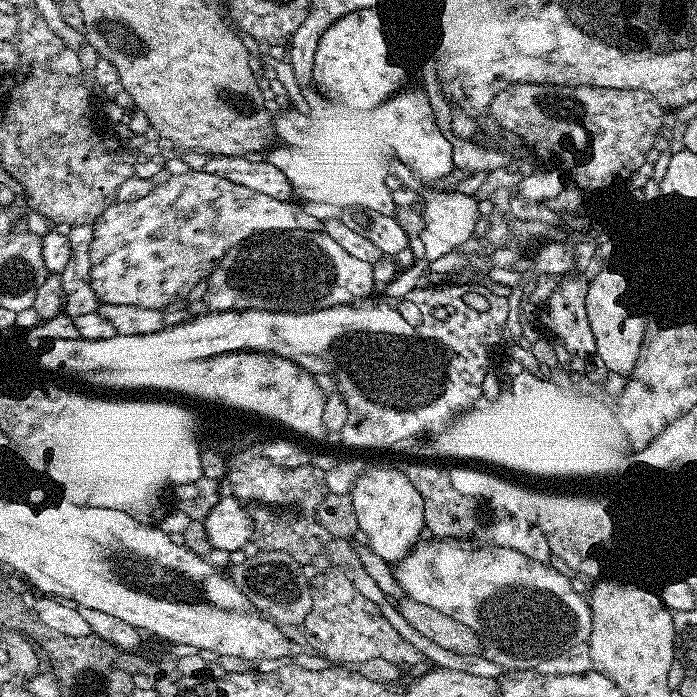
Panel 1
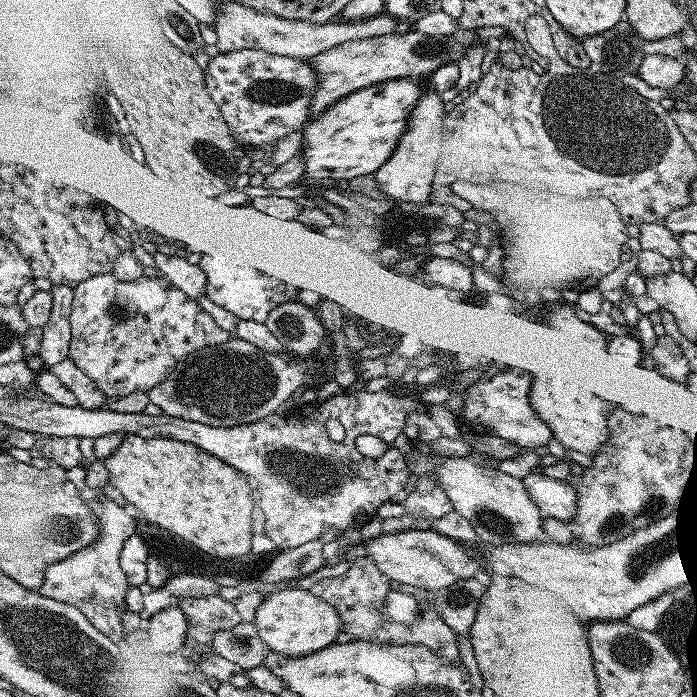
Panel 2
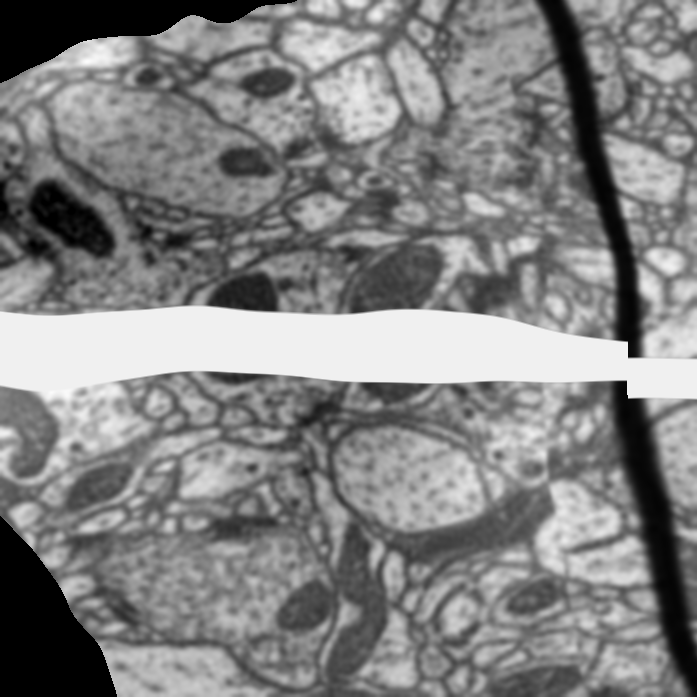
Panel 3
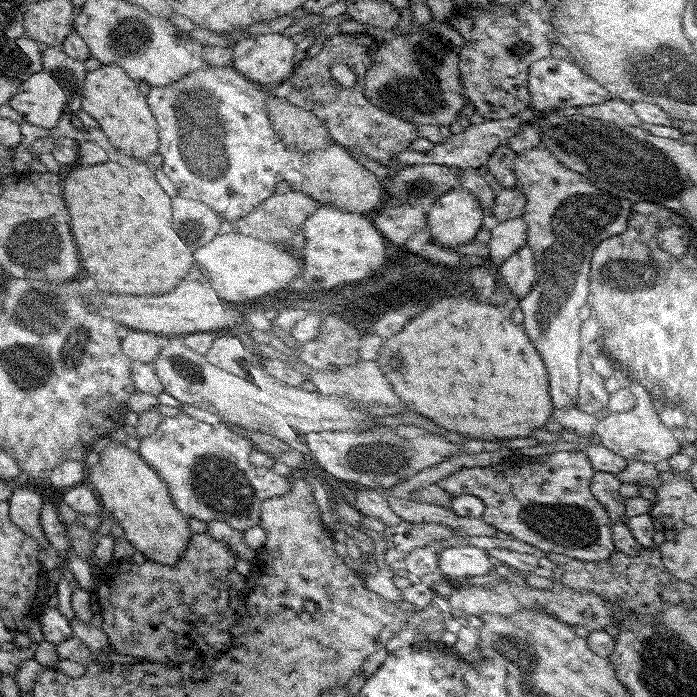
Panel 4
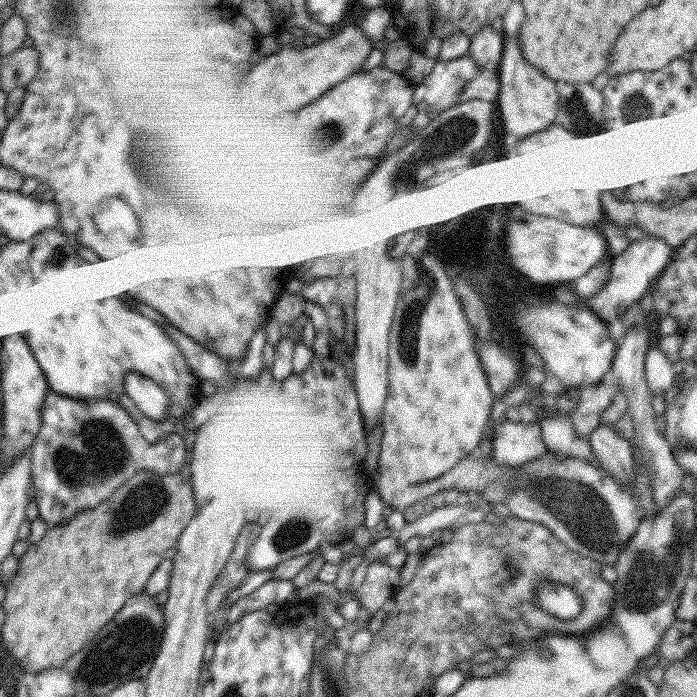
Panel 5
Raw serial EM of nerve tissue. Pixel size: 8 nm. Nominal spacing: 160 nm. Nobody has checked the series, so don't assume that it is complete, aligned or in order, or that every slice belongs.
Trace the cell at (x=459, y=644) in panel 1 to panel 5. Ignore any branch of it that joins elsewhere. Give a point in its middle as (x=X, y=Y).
(x=674, y=223)

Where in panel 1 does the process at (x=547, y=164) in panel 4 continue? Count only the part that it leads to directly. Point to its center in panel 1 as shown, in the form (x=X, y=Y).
(x=146, y=493)

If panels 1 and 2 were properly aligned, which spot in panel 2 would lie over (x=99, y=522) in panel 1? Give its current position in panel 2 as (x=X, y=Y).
(x=50, y=610)

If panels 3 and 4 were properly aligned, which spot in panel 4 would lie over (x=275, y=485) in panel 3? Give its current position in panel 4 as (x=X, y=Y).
(x=603, y=405)

